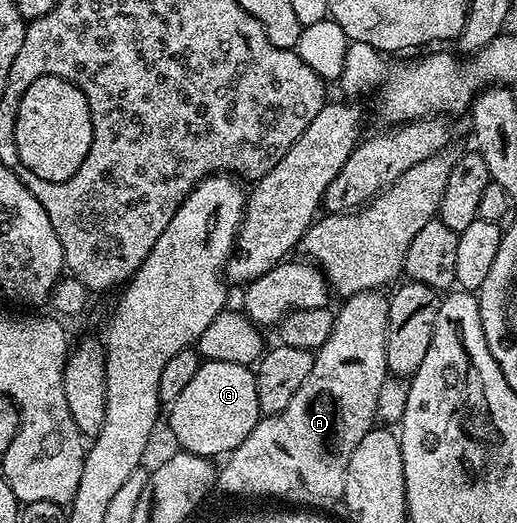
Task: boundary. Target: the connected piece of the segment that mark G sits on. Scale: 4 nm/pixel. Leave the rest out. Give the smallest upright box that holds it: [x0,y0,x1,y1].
[167,361,262,457]

